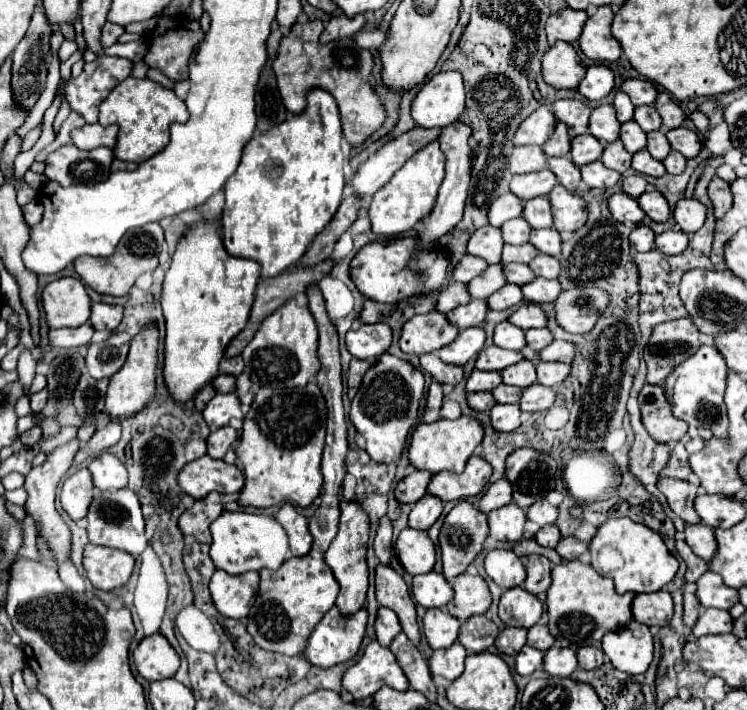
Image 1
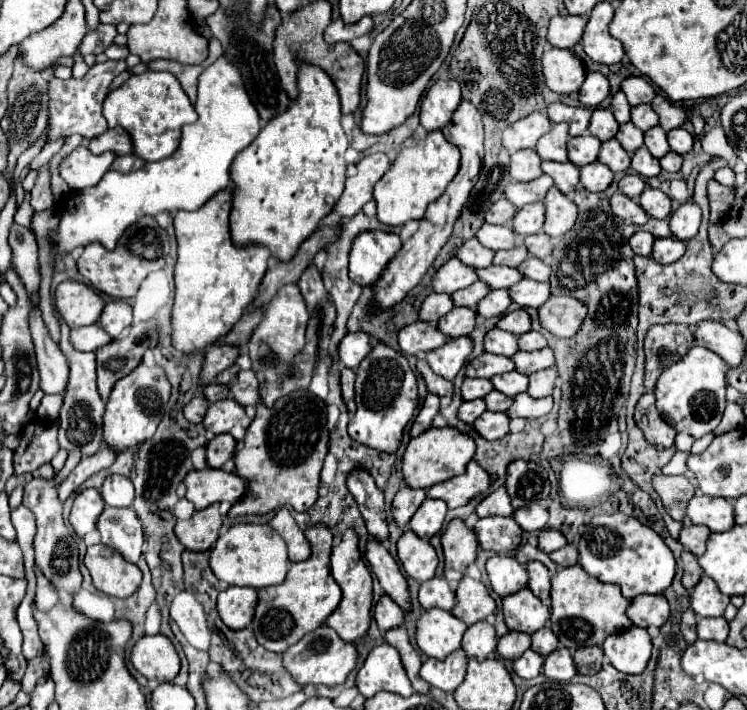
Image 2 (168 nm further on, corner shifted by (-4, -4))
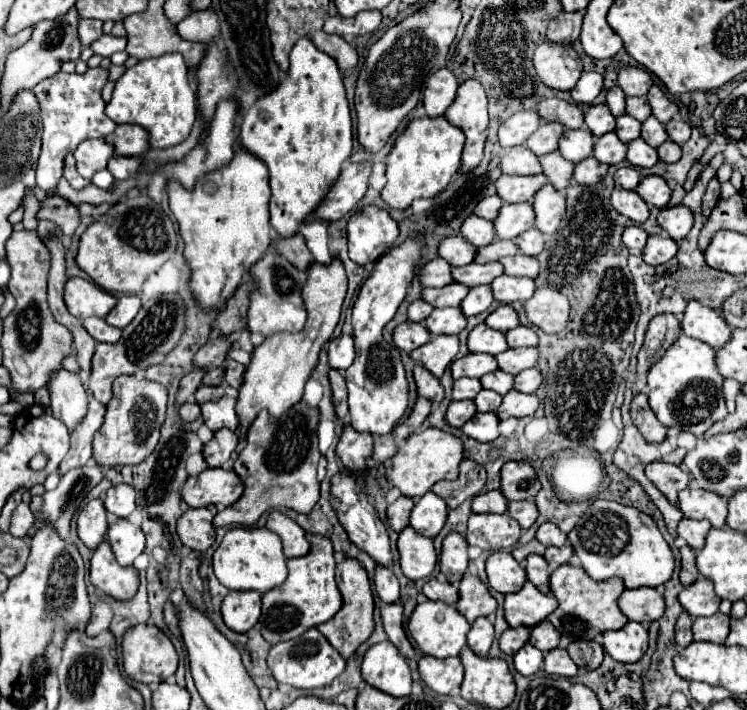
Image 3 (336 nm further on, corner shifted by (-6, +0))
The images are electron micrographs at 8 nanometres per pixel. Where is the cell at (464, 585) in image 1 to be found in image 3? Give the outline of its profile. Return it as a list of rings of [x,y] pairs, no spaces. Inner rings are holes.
[[[465,574],[459,584],[459,602],[455,606],[469,622],[475,622],[479,616],[489,616],[495,612],[497,602],[489,594],[487,586],[473,574]]]

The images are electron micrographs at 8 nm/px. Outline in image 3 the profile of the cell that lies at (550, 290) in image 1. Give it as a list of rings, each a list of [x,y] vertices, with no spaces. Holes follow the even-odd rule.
[[[507,274],[495,278],[495,282],[491,282],[491,288],[493,288],[495,300],[503,302],[503,304],[515,302],[513,298],[523,298],[523,302],[525,302],[537,290],[533,278],[519,278],[519,276],[507,276]]]

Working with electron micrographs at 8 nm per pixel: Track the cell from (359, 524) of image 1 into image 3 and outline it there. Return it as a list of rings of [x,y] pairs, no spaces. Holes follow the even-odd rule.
[[[343,558],[337,564],[337,586],[343,596],[343,606],[341,610],[327,622],[319,624],[317,628],[325,634],[325,638],[339,650],[343,658],[349,658],[373,632],[373,592],[371,592],[371,582],[367,576],[367,570],[361,566],[359,560],[355,558]]]

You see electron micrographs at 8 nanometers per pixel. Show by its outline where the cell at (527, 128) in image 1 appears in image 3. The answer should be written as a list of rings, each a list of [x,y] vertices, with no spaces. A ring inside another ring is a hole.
[[[523,110],[507,118],[499,128],[499,142],[508,150],[511,146],[525,144],[525,140],[541,126],[539,114],[535,110]]]

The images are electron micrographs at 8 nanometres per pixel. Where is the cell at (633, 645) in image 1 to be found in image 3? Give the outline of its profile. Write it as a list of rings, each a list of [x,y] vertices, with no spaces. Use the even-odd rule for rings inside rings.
[[[629,622],[621,630],[609,630],[601,634],[601,644],[605,652],[619,662],[633,664],[643,658],[649,646],[649,634],[639,622]]]

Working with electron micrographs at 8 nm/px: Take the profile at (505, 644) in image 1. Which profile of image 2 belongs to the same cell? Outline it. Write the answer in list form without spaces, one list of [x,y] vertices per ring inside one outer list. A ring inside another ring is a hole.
[[[507,632],[499,638],[497,654],[507,660],[517,660],[531,646],[531,636],[525,632]]]

